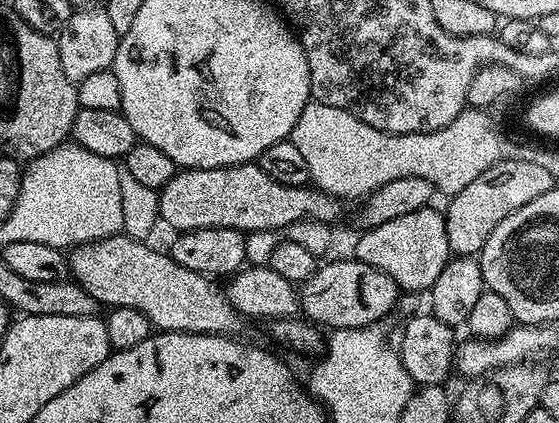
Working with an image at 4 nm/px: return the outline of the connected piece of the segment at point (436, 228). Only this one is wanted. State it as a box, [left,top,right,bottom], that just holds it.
[353,206,452,293]

